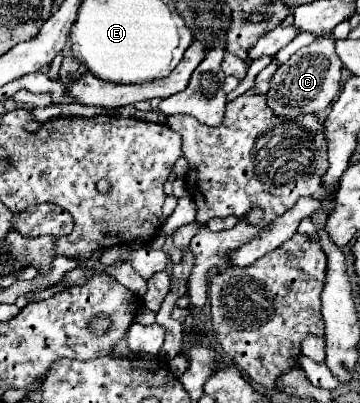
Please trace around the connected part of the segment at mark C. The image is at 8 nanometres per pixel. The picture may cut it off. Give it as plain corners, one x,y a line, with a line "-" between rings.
327,37
315,39
311,45
299,49
291,59
275,71
271,77
271,87
267,91
267,105
275,115
295,117
301,113
319,113
325,111
337,97
341,87
341,69
343,63
335,53
335,45

